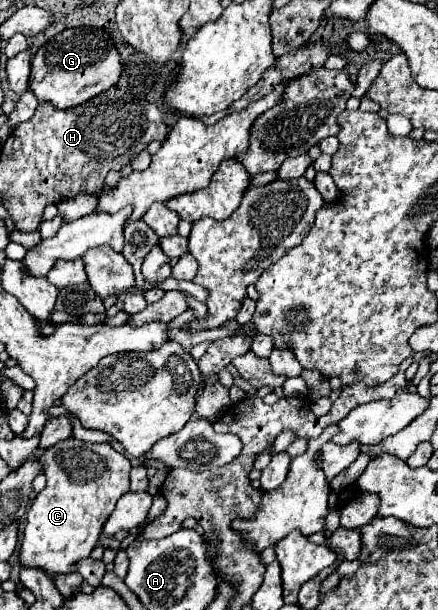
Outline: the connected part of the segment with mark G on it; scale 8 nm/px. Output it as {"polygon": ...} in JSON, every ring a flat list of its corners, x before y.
{"polygon":[[68,28,38,48,28,86,40,102,50,102,54,108,74,108,100,92,114,86,120,78,122,62,110,36,96,28]]}

